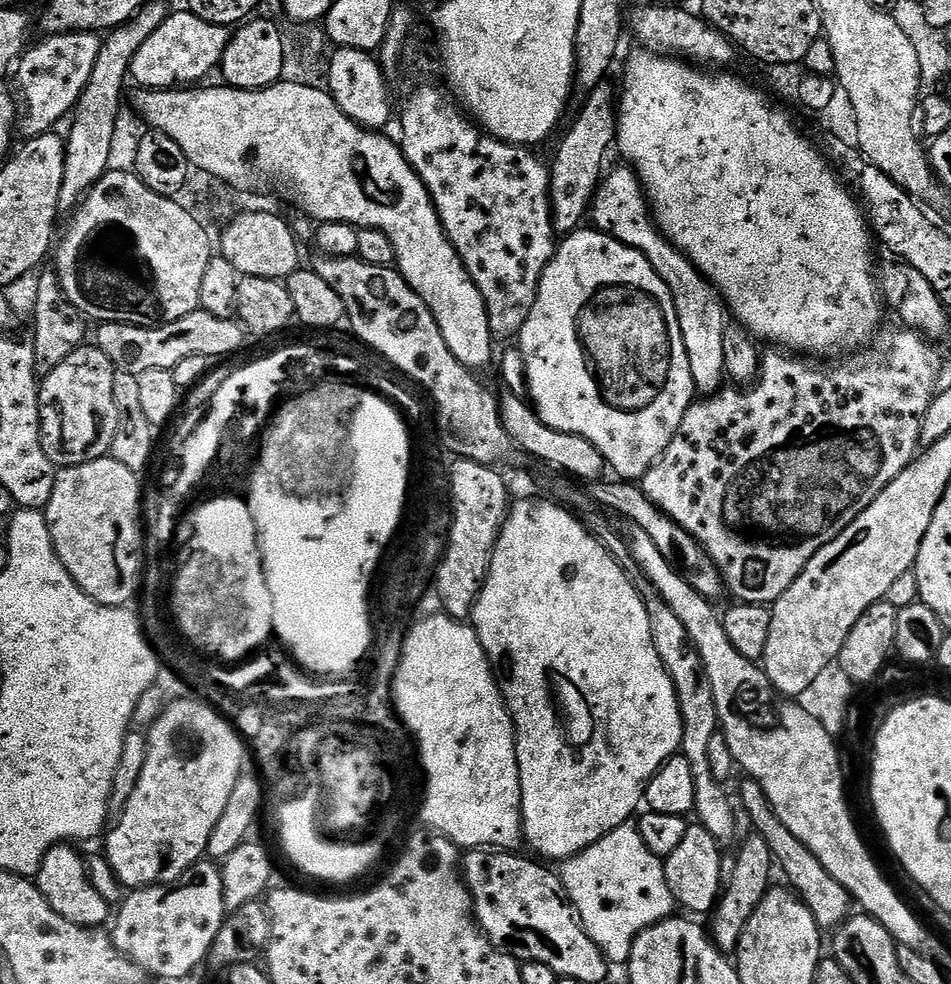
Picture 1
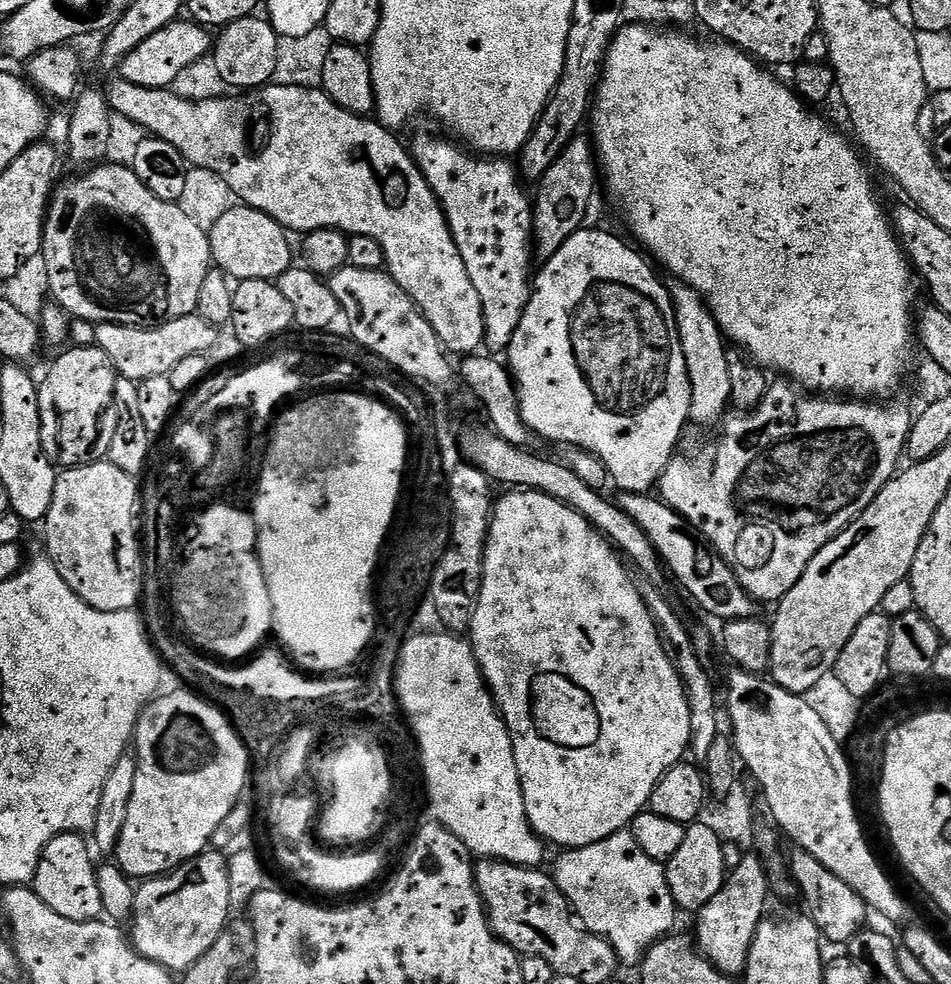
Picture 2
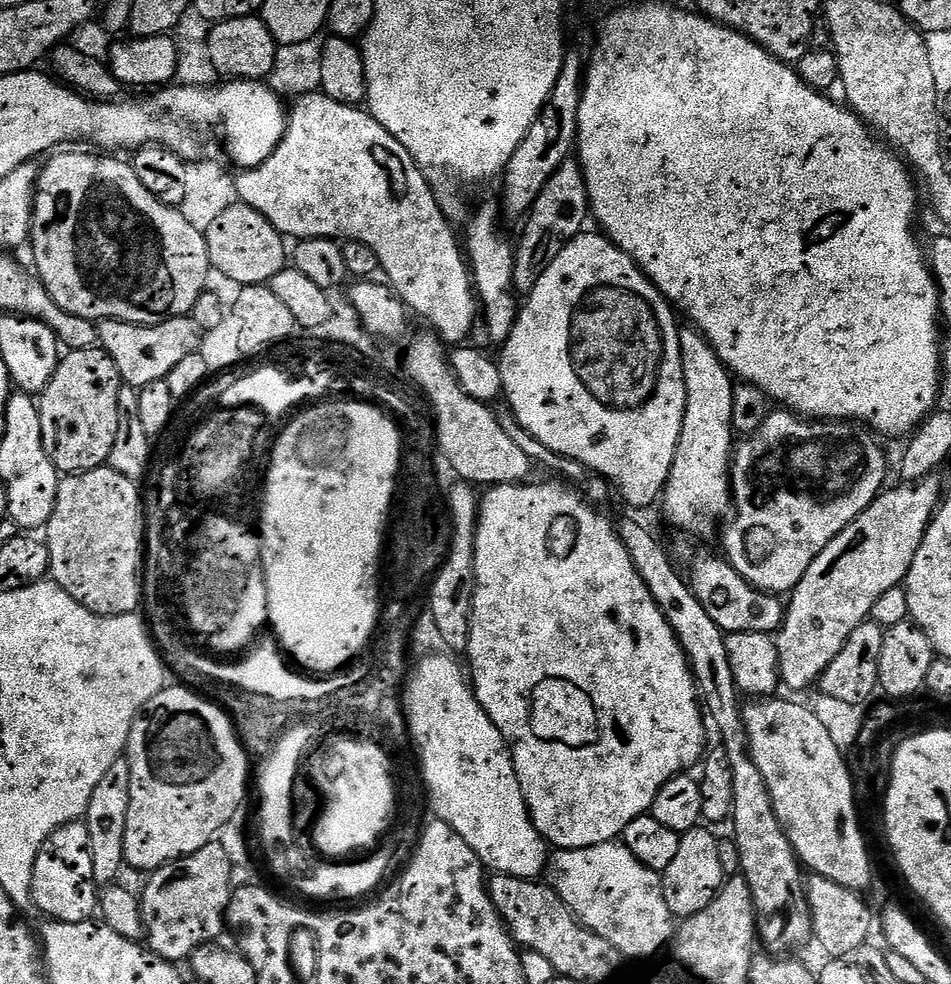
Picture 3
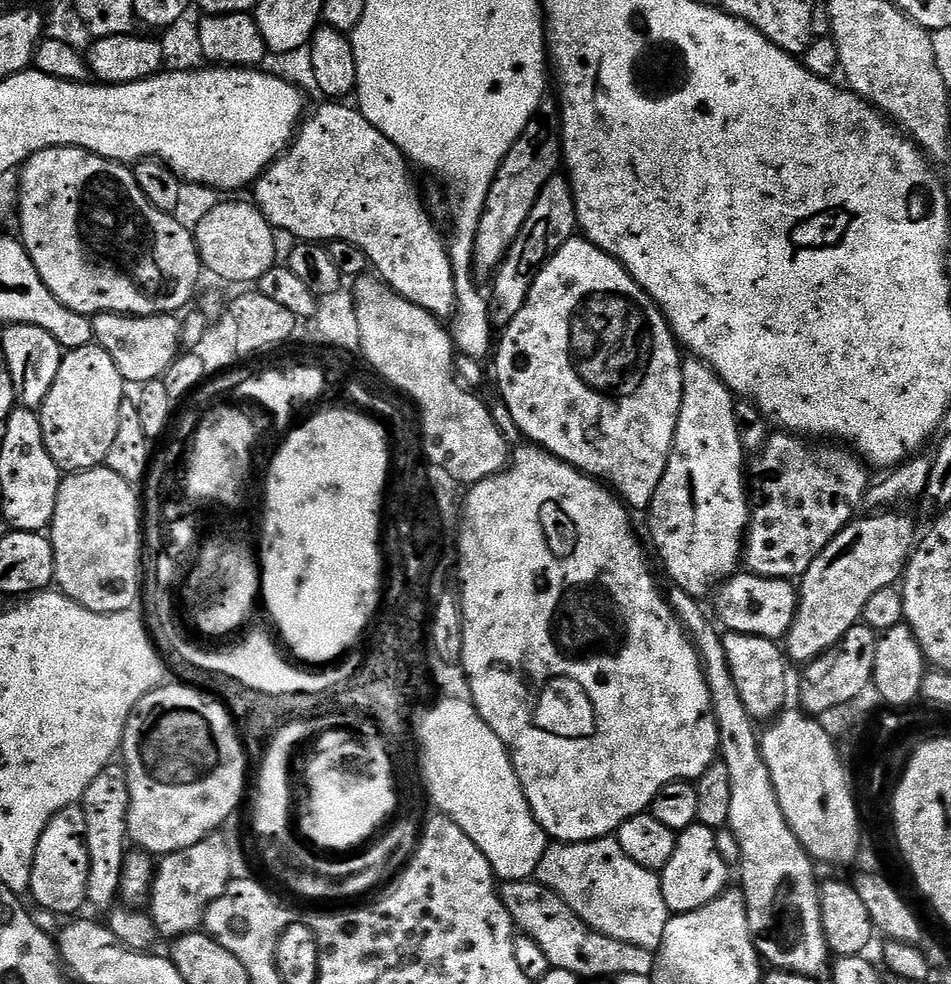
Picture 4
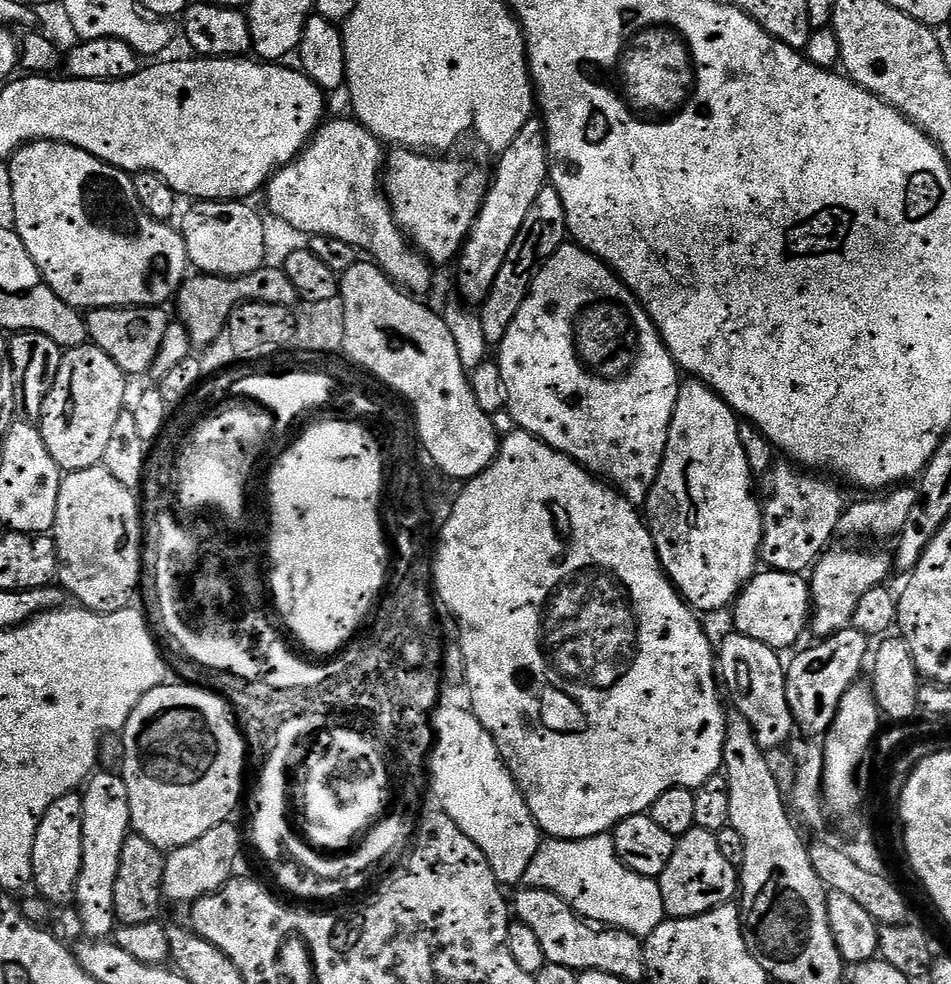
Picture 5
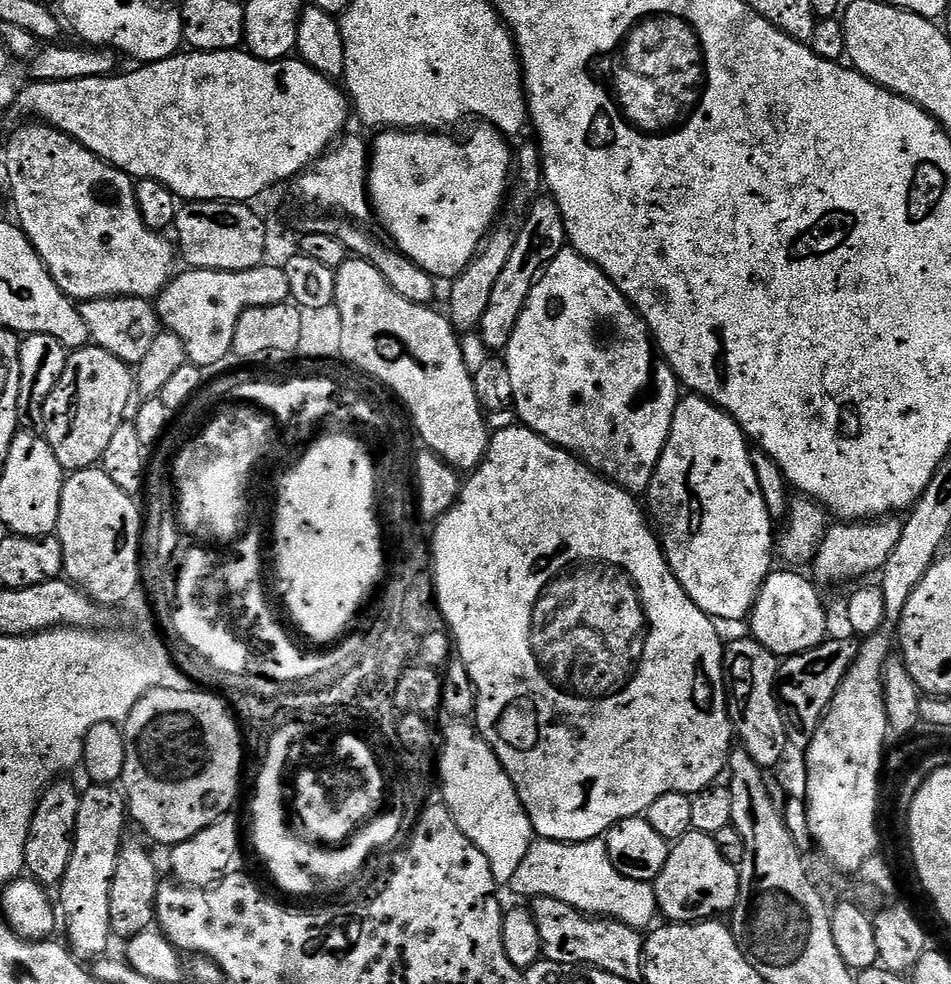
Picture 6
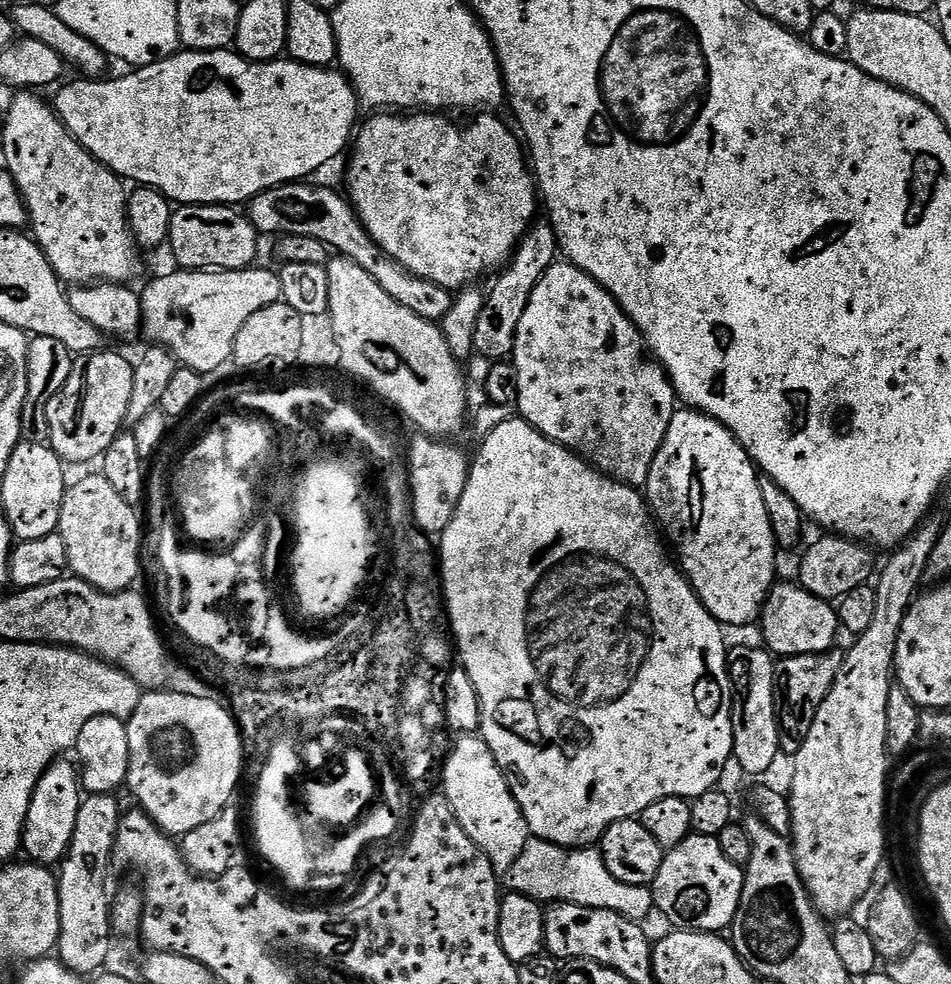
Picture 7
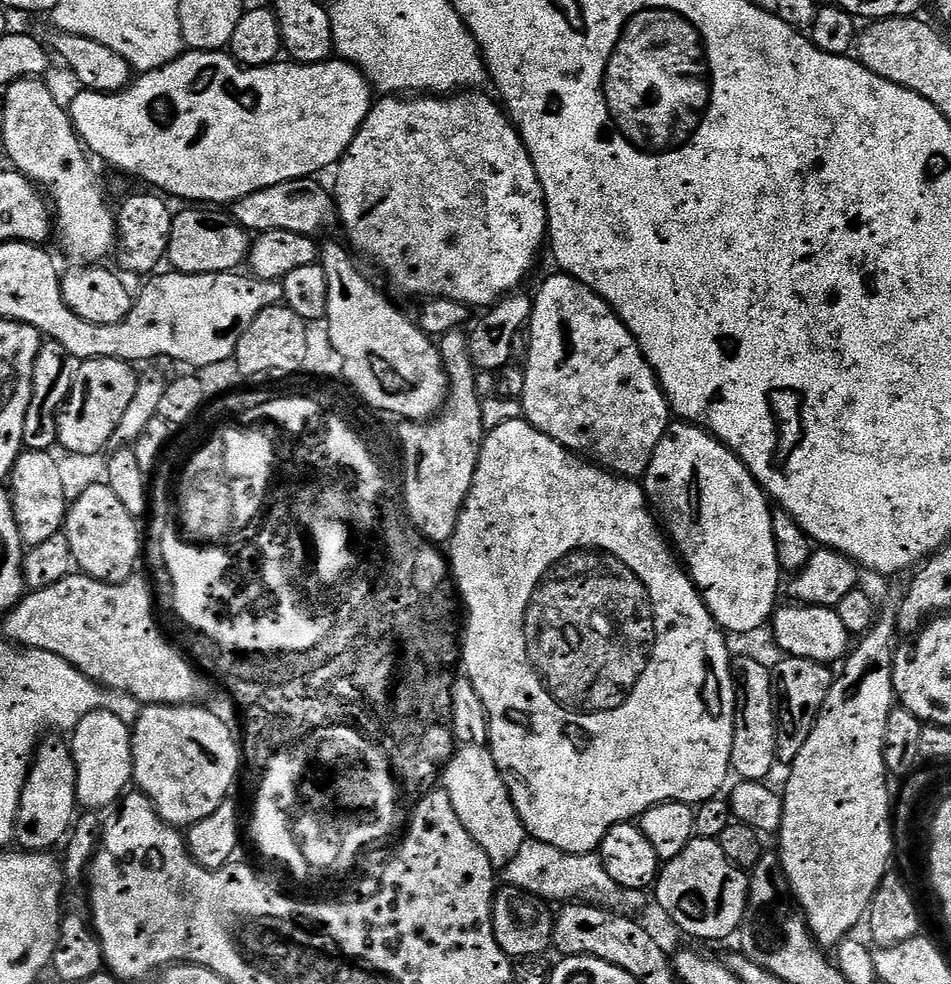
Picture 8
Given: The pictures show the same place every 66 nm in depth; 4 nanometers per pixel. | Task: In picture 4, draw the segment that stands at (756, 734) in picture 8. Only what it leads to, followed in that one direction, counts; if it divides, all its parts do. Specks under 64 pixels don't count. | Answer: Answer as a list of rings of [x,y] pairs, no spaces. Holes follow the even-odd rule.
[[[728,632],[724,636],[724,645],[730,662],[730,674],[734,674],[734,686],[738,686],[738,694],[742,694],[742,702],[753,720],[768,722],[785,711],[790,667],[785,649],[775,640],[737,632]]]

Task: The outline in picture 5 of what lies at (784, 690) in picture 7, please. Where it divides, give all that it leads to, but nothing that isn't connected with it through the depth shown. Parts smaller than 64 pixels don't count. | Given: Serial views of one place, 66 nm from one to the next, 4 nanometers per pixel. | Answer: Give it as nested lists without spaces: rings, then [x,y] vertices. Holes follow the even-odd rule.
[[[851,626],[816,643],[820,644],[805,652],[795,653],[797,656],[793,658],[792,664],[790,660],[787,665],[784,678],[786,702],[790,702],[795,727],[799,731],[801,728],[808,738],[820,738],[827,732],[834,722],[842,696],[846,694],[846,690],[850,690],[852,684],[861,679],[860,671],[863,668],[865,671],[866,661],[870,656],[870,637]]]

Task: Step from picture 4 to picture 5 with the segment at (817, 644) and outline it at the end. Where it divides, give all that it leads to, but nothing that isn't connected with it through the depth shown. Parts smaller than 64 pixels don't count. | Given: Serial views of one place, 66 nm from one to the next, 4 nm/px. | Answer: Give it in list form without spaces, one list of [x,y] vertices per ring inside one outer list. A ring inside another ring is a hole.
[[[836,548],[825,551],[816,561],[810,572],[810,587],[812,590],[811,631],[817,632],[817,637],[827,638],[849,627],[854,614],[854,606],[862,599],[866,590],[874,590],[874,586],[887,581],[888,571],[894,568],[891,555],[879,552],[876,548]]]

